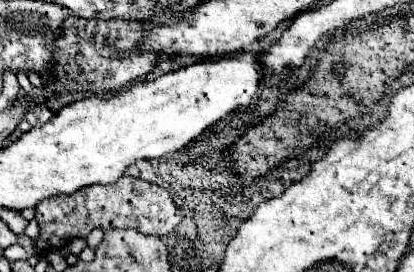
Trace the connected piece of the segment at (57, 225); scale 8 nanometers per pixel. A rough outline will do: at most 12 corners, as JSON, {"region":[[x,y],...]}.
{"region":[[124,175],[38,203],[42,251],[70,237],[182,219],[166,189]]}

